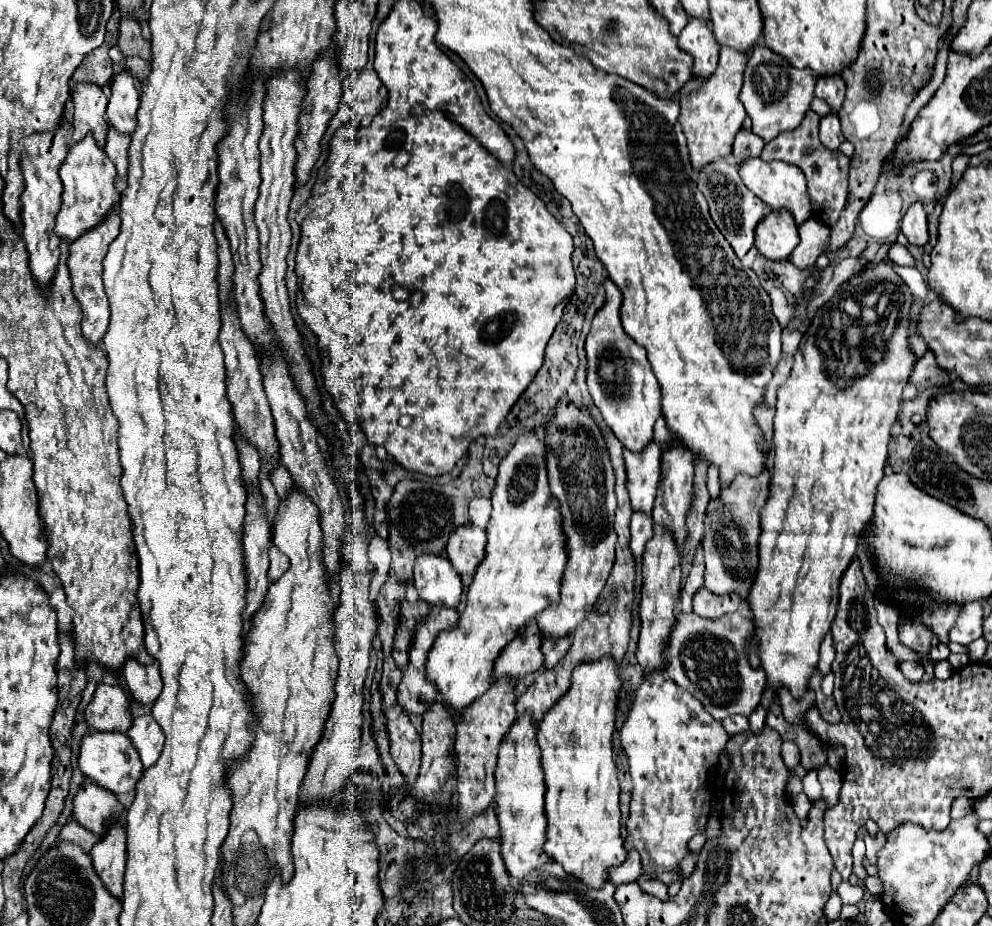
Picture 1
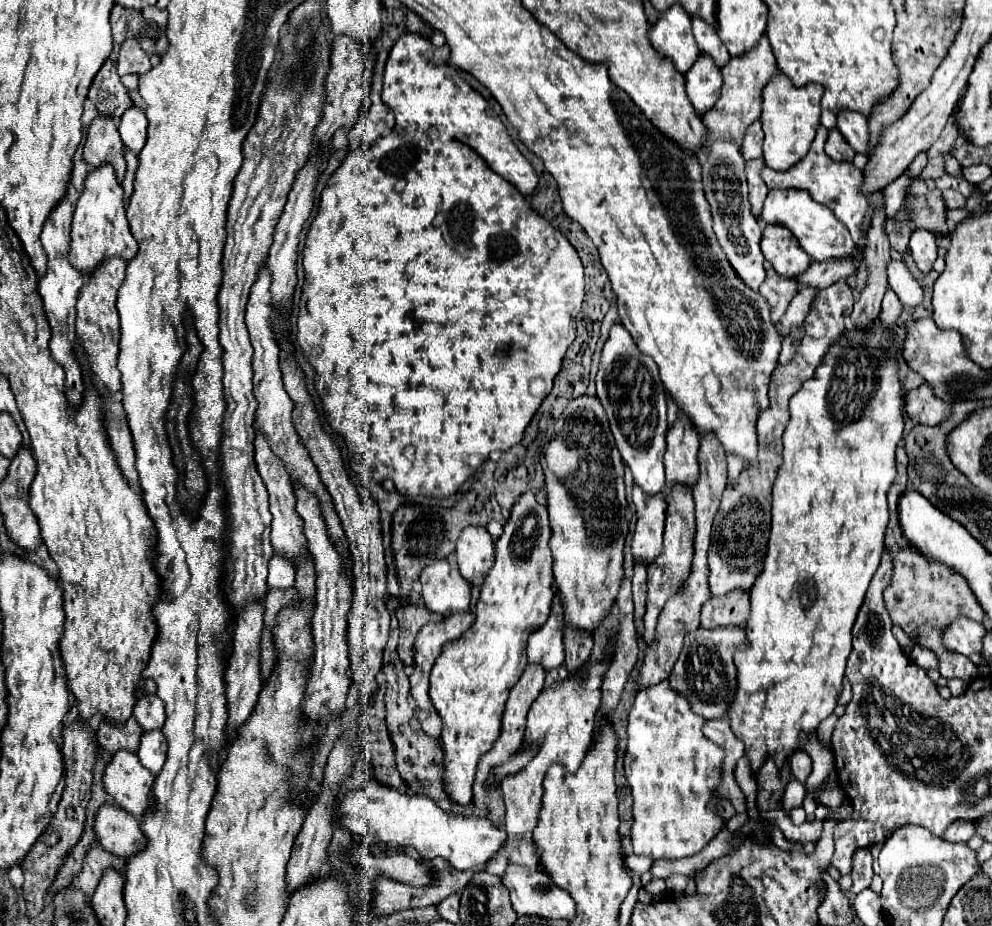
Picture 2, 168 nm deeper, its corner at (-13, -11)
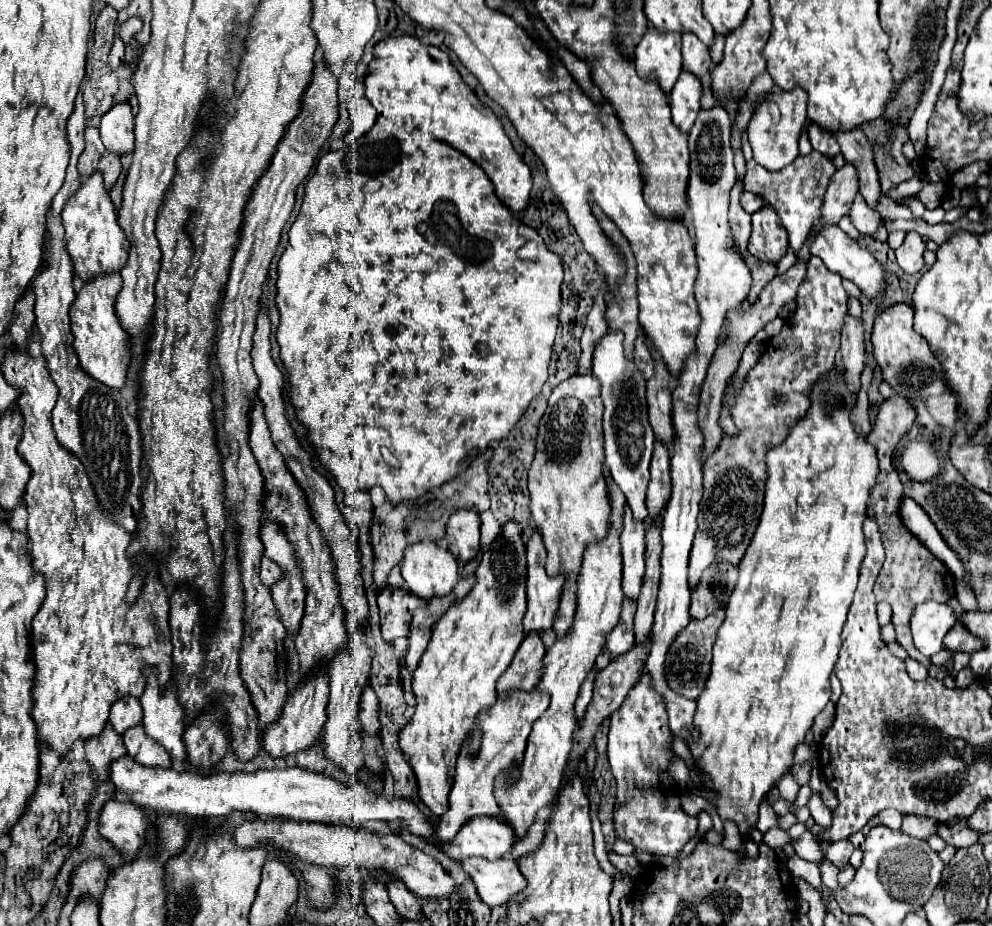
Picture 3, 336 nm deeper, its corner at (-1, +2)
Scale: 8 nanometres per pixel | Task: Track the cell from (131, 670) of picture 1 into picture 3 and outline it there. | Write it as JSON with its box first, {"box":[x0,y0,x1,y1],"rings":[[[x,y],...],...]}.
{"box":[108,696,142,736],"rings":[[[134,696],[120,698],[118,702],[114,702],[108,720],[110,720],[114,732],[122,736],[128,728],[132,728],[132,726],[136,726],[136,724],[142,722],[142,706],[140,706],[140,700],[134,698]]]}

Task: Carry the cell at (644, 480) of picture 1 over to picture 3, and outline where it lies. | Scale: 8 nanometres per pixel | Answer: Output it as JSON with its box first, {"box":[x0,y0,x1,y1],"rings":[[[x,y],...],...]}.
{"box":[620,508,644,600],"rings":[[[630,508],[624,512],[624,528],[620,534],[622,558],[624,558],[624,596],[638,600],[640,586],[644,580],[644,522],[634,522]]]}

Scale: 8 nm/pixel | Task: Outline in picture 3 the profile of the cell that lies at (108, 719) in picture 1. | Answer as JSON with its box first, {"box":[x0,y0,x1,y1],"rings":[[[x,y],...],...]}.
{"box":[84,724,126,782],"rings":[[[106,724],[106,728],[98,738],[86,740],[84,748],[86,748],[86,762],[90,764],[96,778],[102,782],[110,780],[110,764],[126,756],[122,736],[118,736],[110,724]]]}

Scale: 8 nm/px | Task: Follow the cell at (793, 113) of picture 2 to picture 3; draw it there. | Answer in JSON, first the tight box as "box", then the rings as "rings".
{"box":[748,86,806,172],"rings":[[[778,86],[772,88],[772,96],[758,108],[748,124],[748,138],[754,152],[754,160],[770,172],[782,170],[798,156],[798,138],[806,124],[806,92],[790,90],[782,92]]]}

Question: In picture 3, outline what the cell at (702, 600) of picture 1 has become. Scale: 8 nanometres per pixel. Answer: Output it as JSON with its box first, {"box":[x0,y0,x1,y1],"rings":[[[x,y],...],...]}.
{"box":[692,562,738,618],"rings":[[[716,562],[714,566],[710,566],[702,574],[698,586],[692,590],[692,618],[706,618],[714,610],[724,608],[734,590],[736,578],[738,568],[728,562]]]}

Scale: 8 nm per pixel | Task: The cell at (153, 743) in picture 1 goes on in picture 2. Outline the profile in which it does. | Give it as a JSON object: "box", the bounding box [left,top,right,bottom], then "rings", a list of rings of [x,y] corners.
{"box":[138,729,168,775],"rings":[[[160,729],[144,731],[142,733],[142,741],[140,741],[140,749],[138,749],[138,759],[140,759],[140,763],[148,771],[152,771],[152,775],[158,775],[158,771],[164,767],[166,751],[168,751],[168,743],[166,743],[166,739],[164,739]]]}

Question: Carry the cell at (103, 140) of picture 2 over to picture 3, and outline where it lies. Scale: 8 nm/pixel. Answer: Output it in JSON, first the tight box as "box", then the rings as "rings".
{"box":[78,126,122,190],"rings":[[[90,126],[86,128],[86,148],[78,160],[78,172],[80,172],[82,182],[86,182],[90,178],[90,174],[102,172],[106,190],[110,190],[114,186],[114,182],[118,180],[118,176],[122,172],[120,158],[116,158],[112,152],[108,152],[102,146],[98,128],[90,128]]]}

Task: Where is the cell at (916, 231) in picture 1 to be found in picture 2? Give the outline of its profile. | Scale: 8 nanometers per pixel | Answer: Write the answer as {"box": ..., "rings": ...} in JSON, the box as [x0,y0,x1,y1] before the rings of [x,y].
{"box":[910,229,938,271],"rings":[[[914,229],[910,237],[910,249],[912,249],[912,257],[918,269],[930,271],[932,263],[936,261],[936,251],[938,251],[936,235],[926,229]]]}

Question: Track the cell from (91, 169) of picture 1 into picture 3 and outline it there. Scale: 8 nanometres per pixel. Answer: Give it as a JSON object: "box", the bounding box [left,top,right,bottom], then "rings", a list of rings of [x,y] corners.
{"box":[62,174,130,282],"rings":[[[92,174],[90,180],[86,180],[86,184],[66,202],[62,222],[66,228],[66,250],[74,264],[74,274],[84,282],[102,274],[118,272],[126,266],[130,244],[126,244],[126,236],[116,222],[116,208],[104,188],[102,174]]]}

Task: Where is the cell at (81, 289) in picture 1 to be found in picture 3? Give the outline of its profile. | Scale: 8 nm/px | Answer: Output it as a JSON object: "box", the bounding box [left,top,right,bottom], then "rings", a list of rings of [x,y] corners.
{"box":[72,274,130,390],"rings":[[[106,274],[94,278],[94,282],[86,282],[84,288],[78,292],[72,308],[72,334],[74,334],[74,350],[78,354],[82,370],[92,376],[94,380],[102,382],[108,388],[120,390],[126,382],[126,372],[130,366],[130,352],[128,352],[128,334],[118,322],[114,302],[120,292],[120,274]]]}

